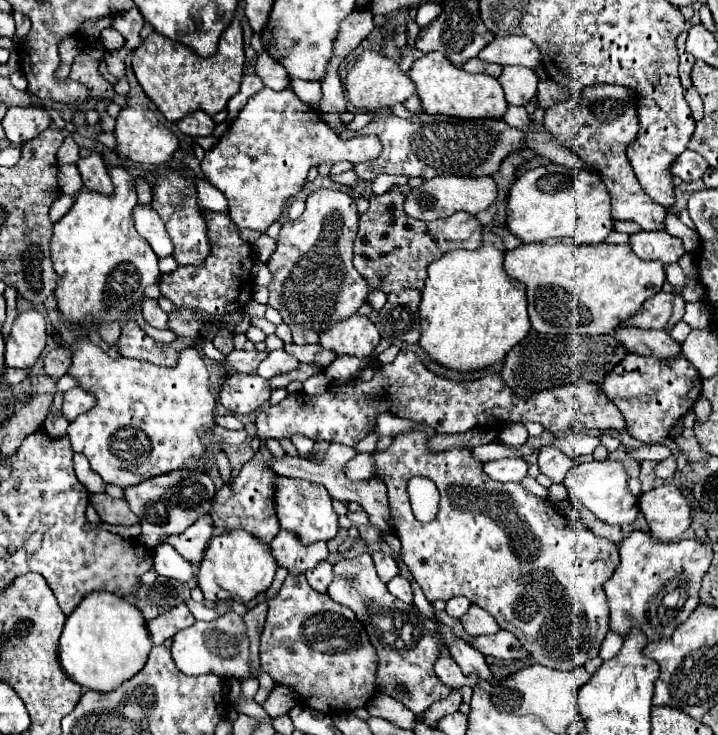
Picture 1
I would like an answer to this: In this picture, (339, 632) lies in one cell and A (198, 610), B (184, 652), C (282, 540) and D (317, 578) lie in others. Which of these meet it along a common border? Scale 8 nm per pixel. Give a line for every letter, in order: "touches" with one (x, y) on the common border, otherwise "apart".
A: apart
B: touches (269, 675)
C: touches (297, 572)
D: touches (311, 586)

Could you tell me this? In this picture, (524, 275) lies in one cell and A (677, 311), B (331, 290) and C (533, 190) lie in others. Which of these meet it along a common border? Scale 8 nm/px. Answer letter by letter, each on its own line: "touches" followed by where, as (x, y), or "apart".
A: touches (642, 306)
B: apart
C: touches (531, 242)

